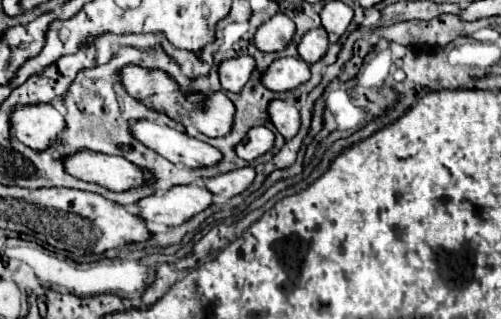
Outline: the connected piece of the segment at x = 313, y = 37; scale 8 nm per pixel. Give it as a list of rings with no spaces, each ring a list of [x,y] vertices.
[[[316,28],[316,30],[310,30],[304,34],[302,42],[298,44],[298,52],[300,52],[300,58],[308,64],[316,64],[326,52],[328,52],[328,36],[326,36],[326,30],[324,28]]]

